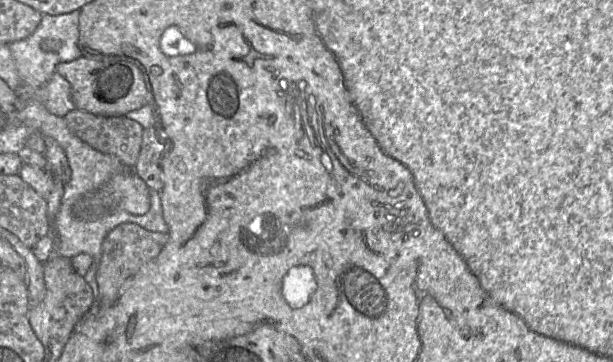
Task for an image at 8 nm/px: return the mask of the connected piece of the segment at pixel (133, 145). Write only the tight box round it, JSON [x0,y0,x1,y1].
[63,109,144,168]

